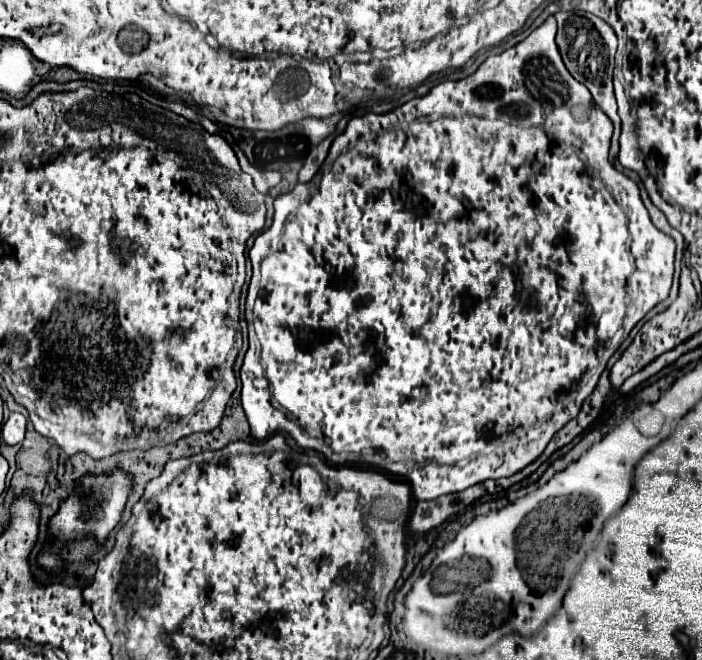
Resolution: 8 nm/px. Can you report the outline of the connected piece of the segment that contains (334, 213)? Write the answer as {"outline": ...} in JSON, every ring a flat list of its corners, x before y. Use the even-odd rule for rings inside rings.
{"outline":[[548,17,522,43,514,45,512,49,504,51,502,55,488,57,478,67,478,71,474,75,470,75,468,79,462,79,462,81,444,81,444,83,436,85,428,95,416,97,416,99,404,103,402,107,398,107,398,109,394,109,390,113,384,113,384,115,368,113,364,117,350,119,346,131,334,139,334,143,330,147,330,153,328,153,324,165,320,167,318,175,312,181,298,183,292,191,282,193,282,195,276,197,276,201,274,201,274,223,272,223,272,227,268,227,268,229,263,230,262,233,257,235,248,253,252,264,252,277,248,287,245,306,249,347,243,359,242,369,240,369,240,381,242,381,242,407,244,407,246,419,250,423,250,435,252,435,252,439,264,441,264,439,268,439,274,433,286,433,286,435,290,435,298,443,298,447,312,449,316,453,322,453,334,465,342,465,342,463,350,463,350,461,362,461,362,463,376,465,376,467,380,467,380,469,384,469,388,473,394,473,398,477,404,477,408,481,410,489,412,489,414,499,418,499,418,501,430,501,430,499,438,499,440,495,458,493,458,491,464,491,470,485,482,483,486,479,500,479,500,477,514,475,516,471,520,471,522,467,526,467,528,463,532,463,546,449,548,441,554,437,556,431,560,431,566,425,566,421,570,421,570,419,574,419,578,415,584,399,594,391,600,373,606,369,606,363,612,357,608,349,618,349,620,344,628,337,631,330,644,315,654,305,658,305,660,301,664,301,668,297,668,291,670,291,670,285,672,285,672,275,674,275,674,251,676,251,676,243,674,243,674,239,670,235,666,235,660,229,656,229,654,223,650,221,650,215,648,215,648,211,646,211,646,207,644,207,644,203,640,199,638,185,632,179,628,179,626,175,618,173,612,167,612,163,608,161,612,121,602,113,602,109,598,109,598,105,594,105,594,99,592,99,590,91,586,89,586,85,582,85,580,81,576,81,570,75,570,71,562,63,562,57,558,53,558,47,556,47,554,37,556,37,556,19,554,17],[528,275,532,275,532,311,524,303,524,299,528,299,528,295,526,295,528,289,524,287,526,285,524,279,528,279],[604,313,606,313,606,343,598,349,600,339,602,339,602,335,598,337,598,327,600,327,600,319,602,319],[588,371,592,373,590,375,592,381,590,379,588,381,582,381]]}

